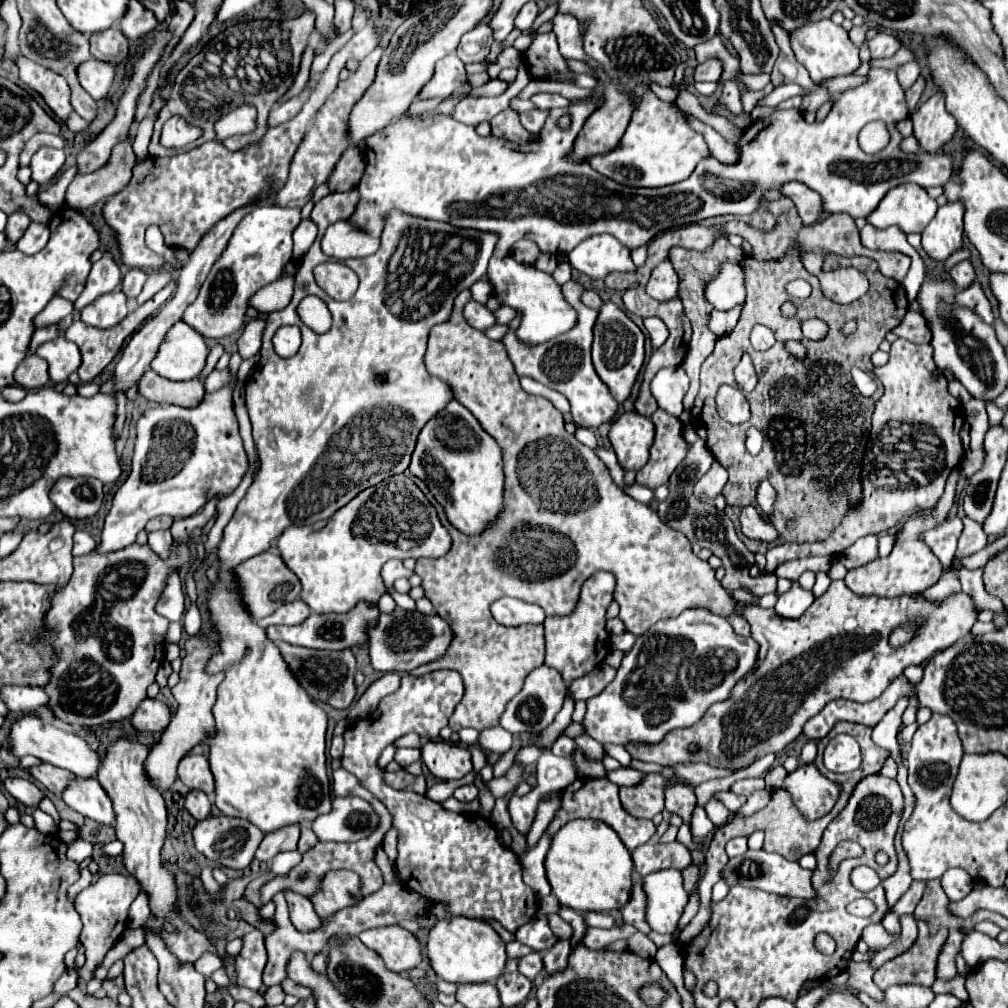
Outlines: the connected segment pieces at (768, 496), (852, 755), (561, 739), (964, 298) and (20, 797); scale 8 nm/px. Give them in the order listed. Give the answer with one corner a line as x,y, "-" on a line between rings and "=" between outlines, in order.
768,480
759,483
756,500
759,508
769,518
774,510
776,491
=
838,734
830,740
824,752
824,764
832,772
854,772
862,762
858,742
848,734
=
560,734
560,736
556,738
556,742
552,744
552,752
554,752
556,756
570,756
572,750
574,750
574,746
576,746
574,738
=
978,280
972,282
968,288
960,290
960,294
958,294
956,298
958,298
958,302
960,302
962,306
968,306
968,308
972,308
972,310
978,310
978,314
984,318
984,322
988,322
988,324
994,322
992,304
990,304
990,300
986,298
984,288
982,288
982,284
980,284
=
8,778
8,780
4,782
4,786
6,786
6,790
8,790
18,802
22,802
24,806
38,806
38,804
42,802
42,798
44,798
42,790
40,790
36,784
32,784
30,780

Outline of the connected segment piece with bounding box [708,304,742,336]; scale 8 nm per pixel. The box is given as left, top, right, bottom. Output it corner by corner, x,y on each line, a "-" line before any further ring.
738,304
736,308
732,308
732,310
726,310
726,312
714,310
714,312
712,312
712,318
710,318
710,322
708,322
710,330
712,330
716,336
728,334
728,332
736,326
736,322
738,322
738,318
740,318
740,312
742,312
742,306
740,306
740,304

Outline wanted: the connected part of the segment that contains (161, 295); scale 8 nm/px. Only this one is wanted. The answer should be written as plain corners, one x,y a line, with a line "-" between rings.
170,282
170,284
168,284
166,288
162,288
152,300
148,300
148,302
142,304
142,306
138,306
138,308
136,308
134,312
130,312
120,324
116,324
116,326
112,326
112,328
96,330
96,328
92,328
92,326
84,326
84,322
80,322
80,320
74,320
74,322
72,322
72,326
64,332
64,336
66,336
70,342
78,344
78,348
80,348
80,352
82,352
82,366
80,366
80,370
78,370
82,382
92,382
92,380
114,360
114,356
118,354
118,350
120,350
120,346
124,344
124,340
148,318
148,314
156,312
156,310
170,298
174,286
176,286
176,284

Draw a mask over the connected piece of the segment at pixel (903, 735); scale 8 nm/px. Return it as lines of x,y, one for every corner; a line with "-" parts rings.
916,723
908,725
904,727
904,730
902,730
897,735
898,743
904,746
905,752
910,749
911,740
914,735
914,730
916,730
916,728
918,728
918,724

